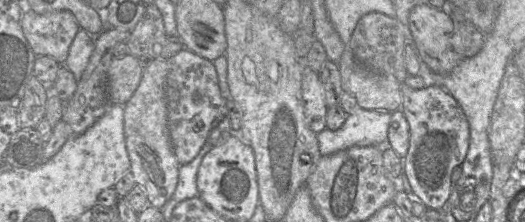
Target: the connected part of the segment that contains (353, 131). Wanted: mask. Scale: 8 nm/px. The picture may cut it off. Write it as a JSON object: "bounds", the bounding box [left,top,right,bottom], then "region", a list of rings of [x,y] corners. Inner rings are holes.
{"bounds":[317,107,392,156],"region":[[[357,107],[338,130],[325,128],[317,134],[320,154],[327,156],[353,146],[383,146],[392,113]]]}

